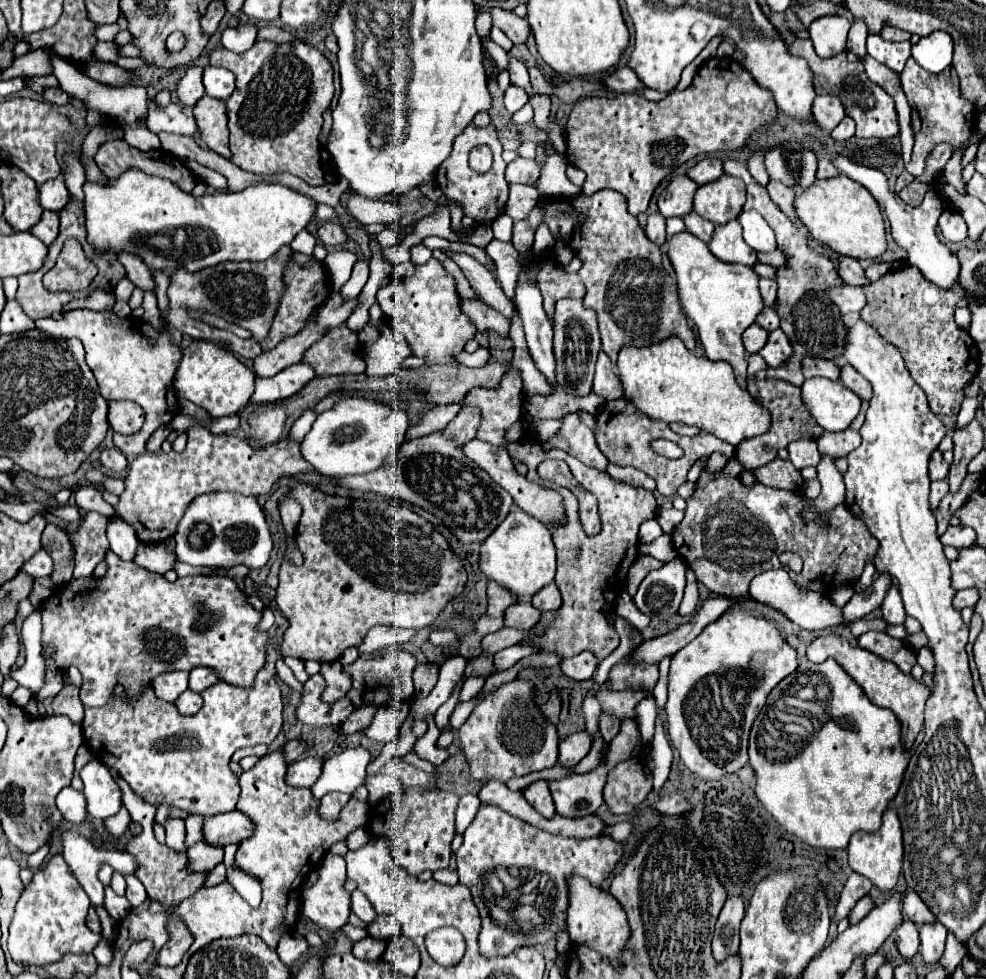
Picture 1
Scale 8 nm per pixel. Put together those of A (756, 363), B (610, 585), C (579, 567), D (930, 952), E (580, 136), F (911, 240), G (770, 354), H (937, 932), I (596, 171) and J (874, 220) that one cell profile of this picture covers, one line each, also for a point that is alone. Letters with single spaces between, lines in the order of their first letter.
A
B C
D H
E I
F
G
J

